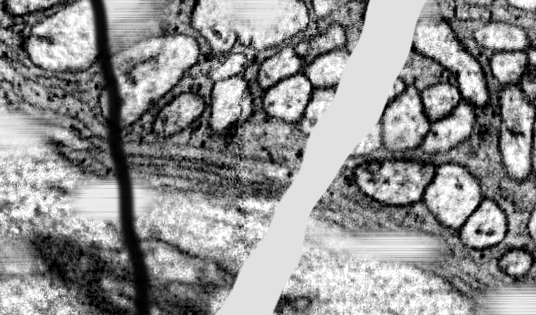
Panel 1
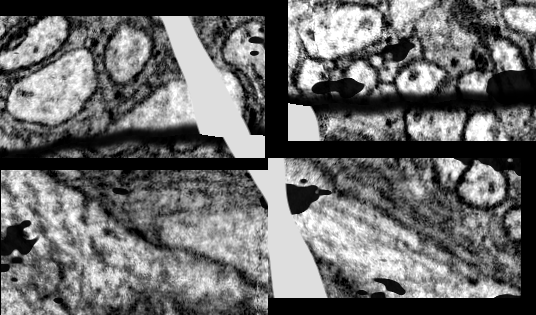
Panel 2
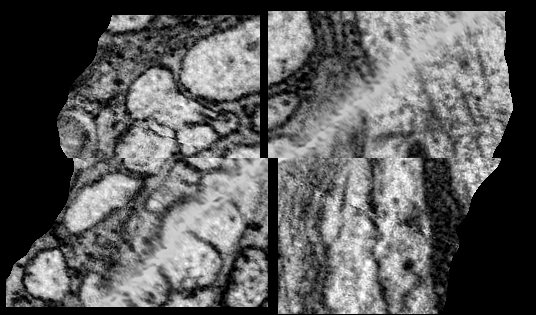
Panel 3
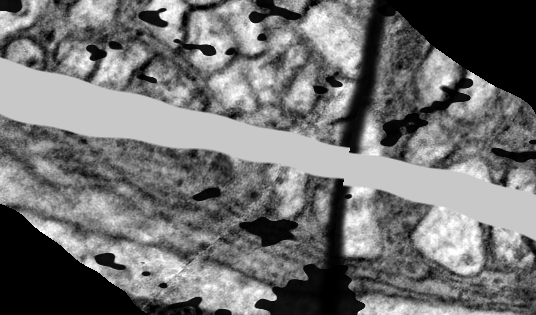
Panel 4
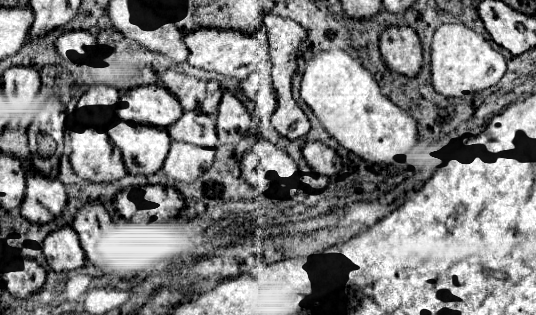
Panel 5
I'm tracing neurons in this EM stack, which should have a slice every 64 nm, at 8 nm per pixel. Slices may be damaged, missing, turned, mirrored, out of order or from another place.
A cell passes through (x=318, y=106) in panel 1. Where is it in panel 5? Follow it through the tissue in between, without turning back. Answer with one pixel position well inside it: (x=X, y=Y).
(x=184, y=163)

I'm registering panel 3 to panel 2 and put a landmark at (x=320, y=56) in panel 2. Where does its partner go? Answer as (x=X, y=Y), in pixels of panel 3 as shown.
(x=170, y=139)

